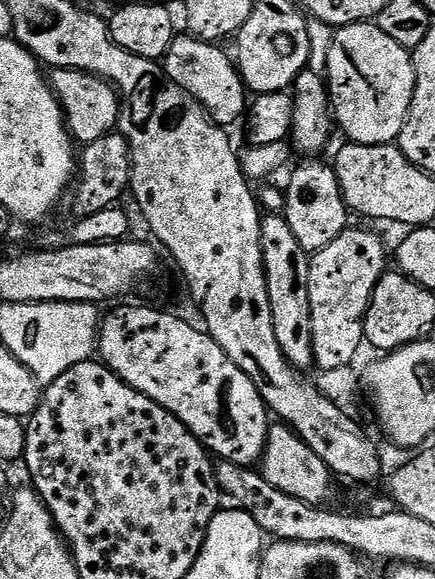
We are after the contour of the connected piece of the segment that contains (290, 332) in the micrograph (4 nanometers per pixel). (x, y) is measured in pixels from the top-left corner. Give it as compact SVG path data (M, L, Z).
M270 214L261 219L262 231L260 244L262 245L262 271L266 274L266 288L268 290L268 304L272 310L272 328L276 332L276 340L284 352L284 356L295 368L314 366L312 352L312 338L310 336L310 305L308 304L308 290L306 275L303 267L298 267L298 261L304 258L304 252L292 236L292 228L288 228L285 217Z

